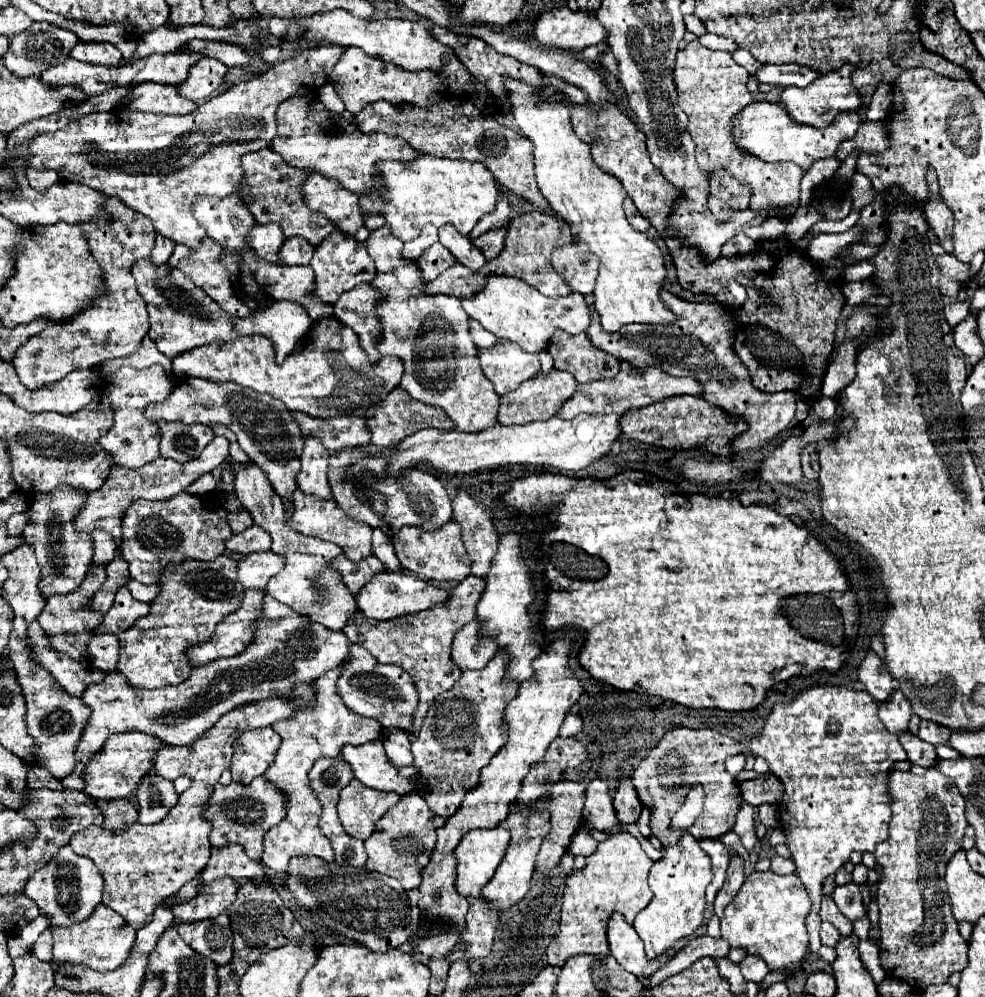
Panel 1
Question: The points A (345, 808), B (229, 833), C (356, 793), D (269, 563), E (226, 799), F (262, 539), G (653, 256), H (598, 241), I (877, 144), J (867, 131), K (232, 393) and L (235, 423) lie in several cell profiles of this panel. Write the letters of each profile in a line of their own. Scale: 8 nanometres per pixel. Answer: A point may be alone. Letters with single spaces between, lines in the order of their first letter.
A C
B E
D
F
G H
I J
K L

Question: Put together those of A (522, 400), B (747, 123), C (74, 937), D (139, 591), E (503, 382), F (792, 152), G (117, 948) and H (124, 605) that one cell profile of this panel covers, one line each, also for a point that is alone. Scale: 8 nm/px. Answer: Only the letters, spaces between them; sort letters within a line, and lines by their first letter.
A
B F
C G
D
E
H

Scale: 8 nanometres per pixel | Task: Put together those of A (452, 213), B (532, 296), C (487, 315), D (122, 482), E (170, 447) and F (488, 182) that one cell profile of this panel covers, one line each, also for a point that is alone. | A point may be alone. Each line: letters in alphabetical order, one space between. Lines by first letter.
A F
B C
D
E

